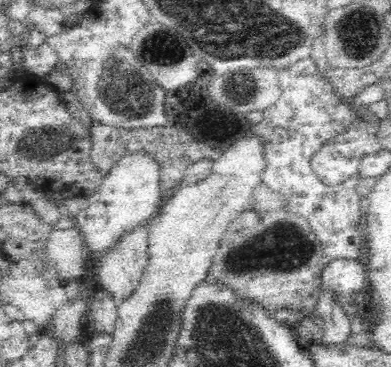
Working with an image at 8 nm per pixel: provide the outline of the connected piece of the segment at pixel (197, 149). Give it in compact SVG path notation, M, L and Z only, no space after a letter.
M91 121L88 126L91 138L91 161L95 163L95 167L105 175L111 167L111 164L127 152L133 150L150 151L155 158L159 159L166 170L165 174L169 177L167 181L170 185L177 179L178 171L186 168L190 163L197 161L199 158L213 159L218 149L213 148L207 143L197 141L190 133L185 131L185 127L153 127L153 129L133 129L125 131L123 129L115 129L99 125L96 121Z

